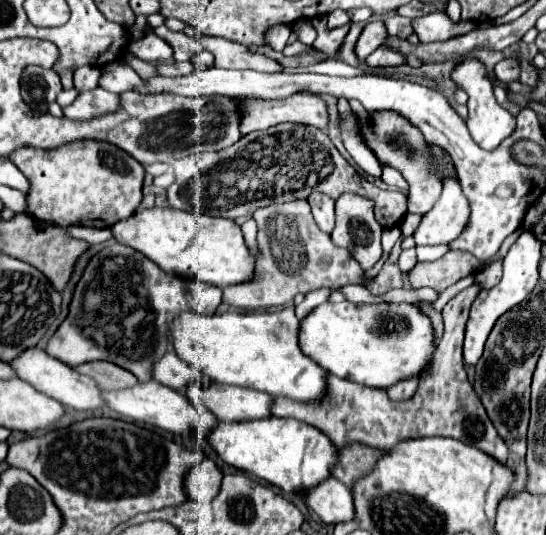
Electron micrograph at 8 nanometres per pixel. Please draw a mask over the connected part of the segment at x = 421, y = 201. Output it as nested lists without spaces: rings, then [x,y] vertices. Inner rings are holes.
[[[374,113],[372,121],[374,121],[372,129],[364,129],[364,139],[368,147],[376,153],[380,163],[392,165],[408,181],[410,185],[408,213],[418,213],[418,215],[428,213],[436,205],[442,193],[442,183],[436,181],[436,177],[432,177],[432,165],[428,165],[428,149],[420,129],[416,129],[408,119],[400,117],[398,113]]]

